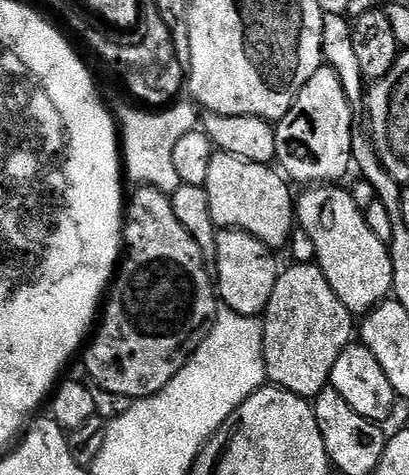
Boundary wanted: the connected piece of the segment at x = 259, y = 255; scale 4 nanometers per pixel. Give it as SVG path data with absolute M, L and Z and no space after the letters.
M219 230L212 267L216 272L218 298L225 310L251 317L261 316L265 312L268 301L272 301L272 289L276 289L280 274L274 255L275 252L264 245L264 241L252 237L252 233Z

